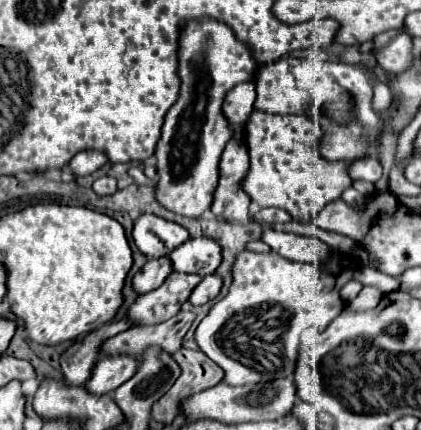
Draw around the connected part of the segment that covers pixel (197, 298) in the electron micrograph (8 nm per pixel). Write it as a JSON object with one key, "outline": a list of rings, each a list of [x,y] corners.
{"outline":[[[206,275],[200,281],[200,285],[192,291],[188,301],[192,305],[204,305],[204,303],[212,301],[220,293],[220,289],[222,289],[222,277],[220,275]]]}

